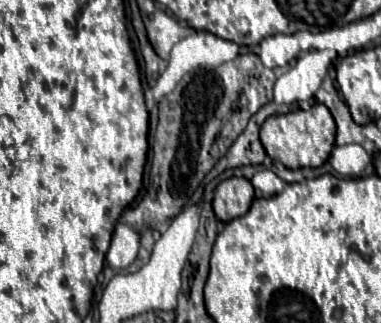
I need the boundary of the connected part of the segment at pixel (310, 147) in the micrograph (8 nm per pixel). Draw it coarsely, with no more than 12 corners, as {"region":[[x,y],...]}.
{"region":[[317,113],[273,115],[261,143],[289,169],[321,167],[335,121]]}

